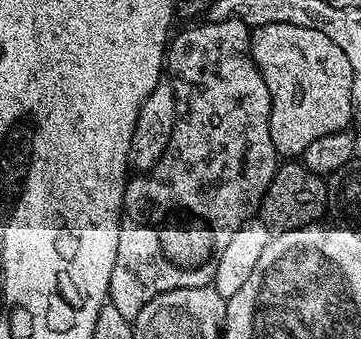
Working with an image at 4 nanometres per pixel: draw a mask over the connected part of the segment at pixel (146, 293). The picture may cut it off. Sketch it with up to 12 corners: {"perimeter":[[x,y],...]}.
{"perimeter":[[237,19],[177,30],[174,133],[127,180],[108,298],[207,287],[278,166]]}

